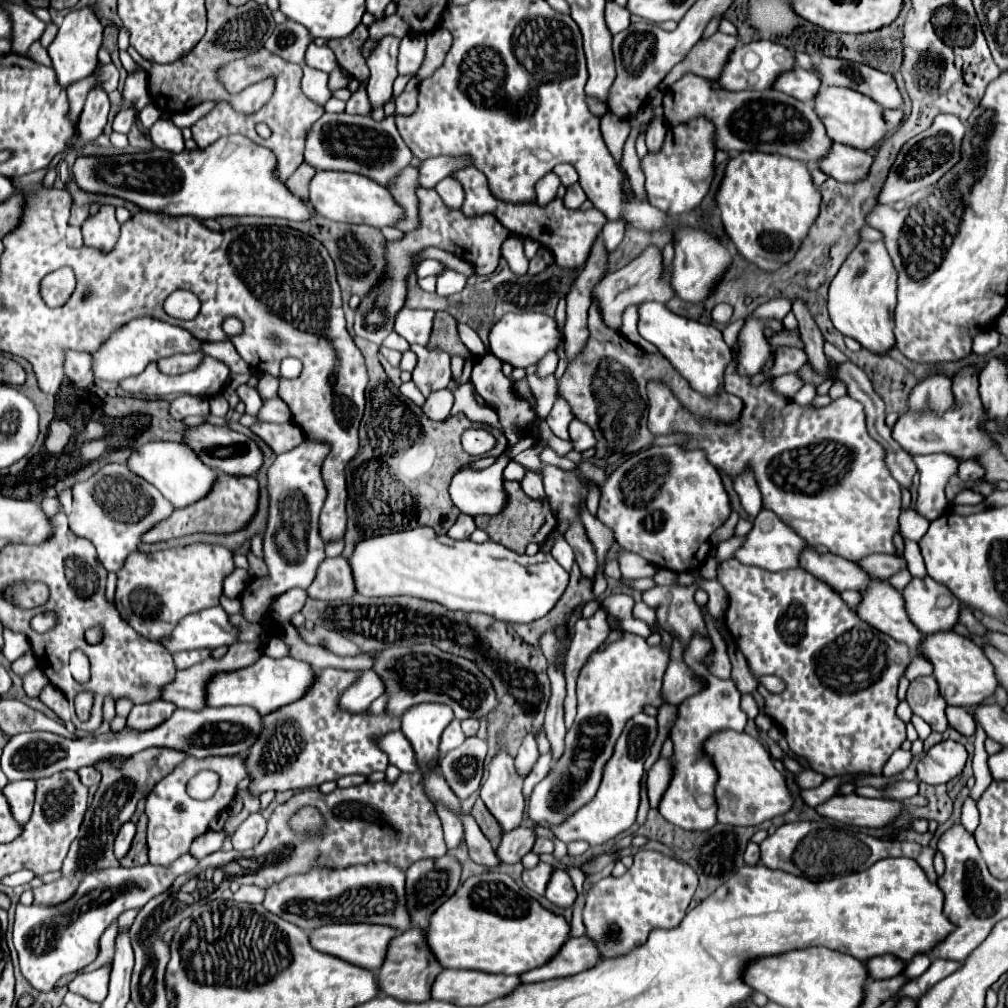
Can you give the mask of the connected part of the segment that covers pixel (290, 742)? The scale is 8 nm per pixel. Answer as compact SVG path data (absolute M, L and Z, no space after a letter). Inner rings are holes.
M323 669L317 673L317 681L311 691L279 711L265 717L263 731L257 743L249 749L247 771L251 775L249 789L261 795L267 789L309 789L319 787L325 781L337 781L345 775L371 775L373 771L385 771L389 765L387 755L375 745L375 737L381 733L381 725L399 725L401 719L389 715L349 713L337 707L337 699L345 687L355 681L357 673Z

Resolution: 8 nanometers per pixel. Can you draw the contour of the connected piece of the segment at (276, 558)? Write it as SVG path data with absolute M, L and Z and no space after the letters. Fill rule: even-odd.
M303 439L303 443L283 455L277 455L275 463L269 469L269 521L267 533L263 537L265 563L269 567L269 577L251 579L241 593L243 617L251 623L261 623L267 615L265 609L269 601L293 587L307 589L319 563L325 559L325 543L317 529L317 519L321 505L325 501L325 485L321 479L321 465L331 447L327 443L315 443L313 439Z

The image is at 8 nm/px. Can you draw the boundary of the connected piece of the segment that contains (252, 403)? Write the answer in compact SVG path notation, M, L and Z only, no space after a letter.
M239 385L239 387L237 387L237 395L239 395L239 399L243 399L243 403L245 403L245 407L247 407L247 413L257 415L259 407L263 405L261 397L257 395L257 391L255 391L253 387L249 387L249 385Z

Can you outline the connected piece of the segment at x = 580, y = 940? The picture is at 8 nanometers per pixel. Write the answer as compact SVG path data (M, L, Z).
M585 935L571 937L561 947L561 951L551 959L551 963L537 967L533 971L527 971L525 975L521 975L521 981L535 983L535 981L547 981L547 979L557 979L557 977L569 977L579 971L587 971L595 967L601 961L599 955L601 951Z

